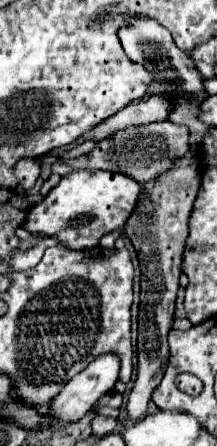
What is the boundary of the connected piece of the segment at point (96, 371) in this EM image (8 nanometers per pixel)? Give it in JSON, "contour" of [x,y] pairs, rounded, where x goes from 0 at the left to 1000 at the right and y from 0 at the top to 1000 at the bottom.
{"contour":[[[544,791],[452,796],[406,827],[332,845],[295,872],[240,895],[230,917],[258,926],[258,944],[359,944],[378,939],[433,904],[498,877],[525,872],[553,836]]]}

